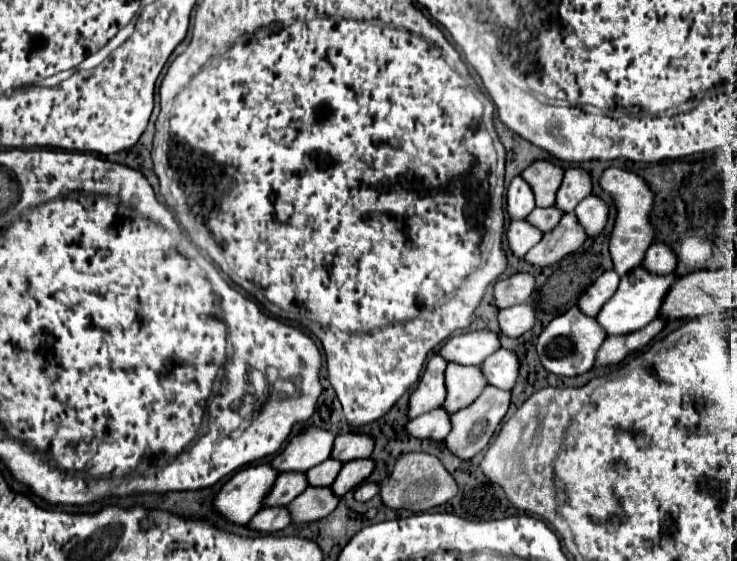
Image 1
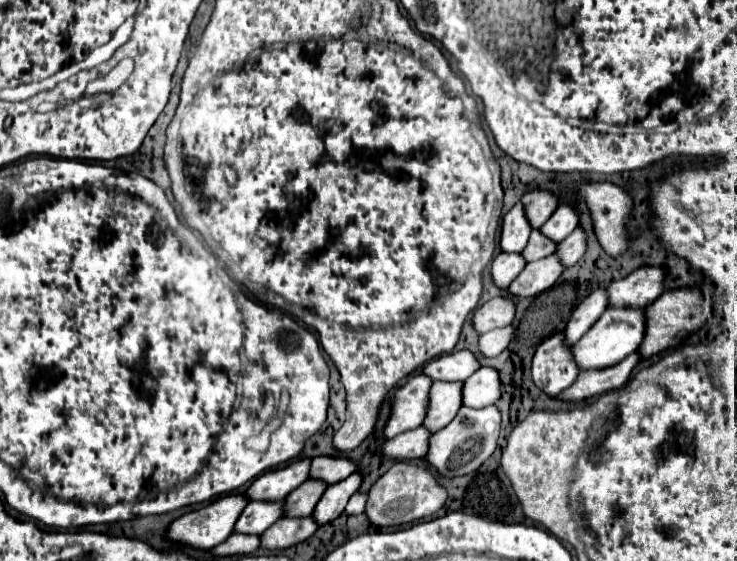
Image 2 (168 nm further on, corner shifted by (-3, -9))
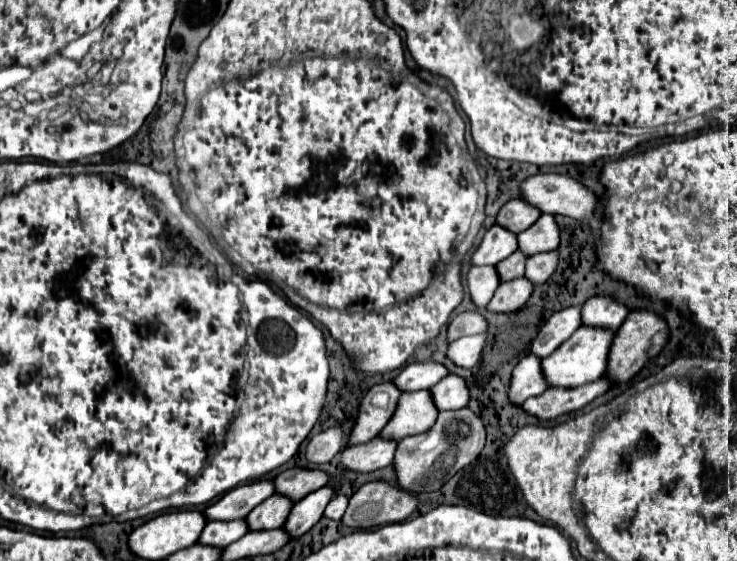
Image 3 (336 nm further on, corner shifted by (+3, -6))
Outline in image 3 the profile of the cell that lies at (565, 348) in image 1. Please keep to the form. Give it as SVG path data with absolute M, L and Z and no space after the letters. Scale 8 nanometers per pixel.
M528 354L518 362L518 366L512 372L512 384L508 396L510 402L522 404L524 400L546 392L548 388L550 388L548 380L542 372L542 360L534 354Z

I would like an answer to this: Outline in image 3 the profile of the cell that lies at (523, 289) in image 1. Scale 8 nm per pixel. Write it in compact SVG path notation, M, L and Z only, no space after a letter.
M462 312L458 314L450 326L448 326L448 340L458 340L462 336L470 336L470 334L480 334L480 332L486 332L488 328L488 320L478 312Z

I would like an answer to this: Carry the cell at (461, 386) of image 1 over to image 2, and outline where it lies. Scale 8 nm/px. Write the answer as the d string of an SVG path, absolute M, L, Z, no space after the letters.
M436 381L430 389L428 397L428 413L422 421L422 425L434 433L442 427L446 427L458 409L462 407L462 383L444 383Z

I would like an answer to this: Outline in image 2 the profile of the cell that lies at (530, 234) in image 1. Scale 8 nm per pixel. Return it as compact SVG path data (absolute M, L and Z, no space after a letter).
M500 253L492 261L492 269L490 269L492 283L498 289L506 289L518 277L518 273L524 269L524 265L526 265L526 261L522 259L522 255L518 255L518 253Z

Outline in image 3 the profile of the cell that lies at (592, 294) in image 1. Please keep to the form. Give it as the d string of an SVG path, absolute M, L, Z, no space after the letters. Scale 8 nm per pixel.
M568 306L548 318L538 336L532 342L532 352L538 358L552 354L562 342L566 342L582 326L582 306Z

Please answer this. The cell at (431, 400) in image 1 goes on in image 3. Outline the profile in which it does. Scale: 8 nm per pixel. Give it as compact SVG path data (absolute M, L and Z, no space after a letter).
M394 382L372 386L360 402L358 420L350 434L348 446L364 444L376 438L382 432L382 428L390 422L390 418L394 416L400 396L402 396L402 390Z

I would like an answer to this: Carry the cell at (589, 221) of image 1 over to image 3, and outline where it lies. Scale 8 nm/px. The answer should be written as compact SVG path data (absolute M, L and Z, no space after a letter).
M558 248L552 252L534 254L526 262L526 278L530 278L534 284L542 284L552 276L556 266L558 266Z

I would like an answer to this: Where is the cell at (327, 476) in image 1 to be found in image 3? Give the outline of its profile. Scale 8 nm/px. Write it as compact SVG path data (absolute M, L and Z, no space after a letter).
M272 494L266 502L258 504L246 520L250 520L250 530L268 530L268 528L282 528L288 520L288 514L294 506L294 500L290 500L284 494Z

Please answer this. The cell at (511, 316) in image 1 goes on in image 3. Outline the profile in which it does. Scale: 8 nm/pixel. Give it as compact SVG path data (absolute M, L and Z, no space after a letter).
M482 332L482 334L474 334L474 336L464 336L464 338L458 338L450 344L448 348L448 356L454 364L462 366L462 368L474 368L478 362L480 362L480 356L482 356L482 350L486 346L486 338L488 334Z

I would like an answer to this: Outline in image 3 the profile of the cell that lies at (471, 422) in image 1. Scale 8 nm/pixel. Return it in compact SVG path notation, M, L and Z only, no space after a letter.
M470 408L448 410L438 414L438 420L432 426L432 430L418 436L408 436L398 444L400 446L394 458L398 486L414 494L434 492L442 488L444 482L450 480L458 470L462 470L480 456L486 444L486 428L482 418L476 416Z

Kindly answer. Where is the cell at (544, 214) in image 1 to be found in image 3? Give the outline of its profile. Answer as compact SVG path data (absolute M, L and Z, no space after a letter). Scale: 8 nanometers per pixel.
M516 250L514 254L510 254L502 262L498 262L496 266L498 266L498 274L500 274L502 282L508 282L512 278L522 276L524 268L526 268L526 260L528 260L528 256L522 250Z

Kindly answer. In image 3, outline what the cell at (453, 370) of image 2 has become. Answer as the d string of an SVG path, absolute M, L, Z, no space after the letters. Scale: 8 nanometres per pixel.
M412 362L402 368L402 372L394 378L394 384L400 390L428 390L436 386L442 378L446 378L450 372L444 364L438 362Z

